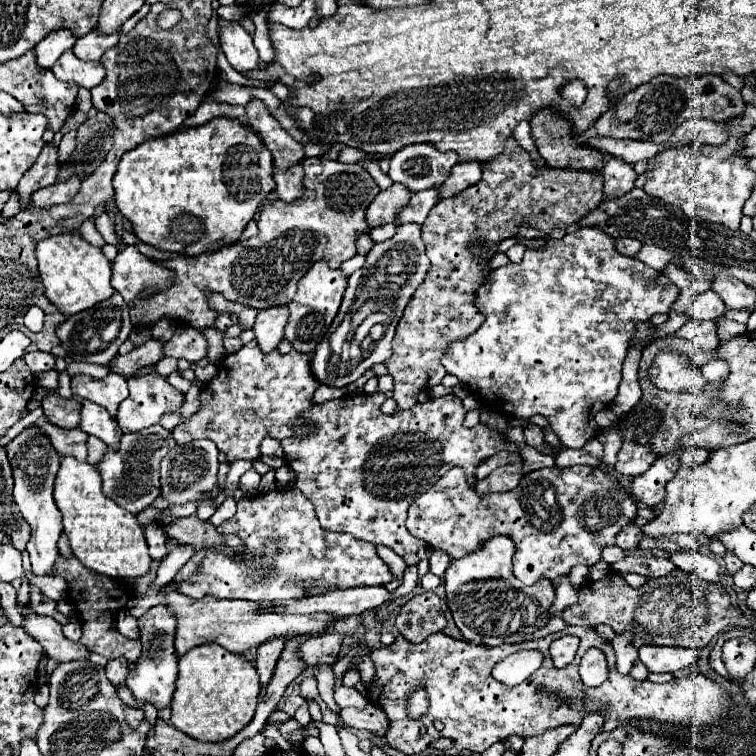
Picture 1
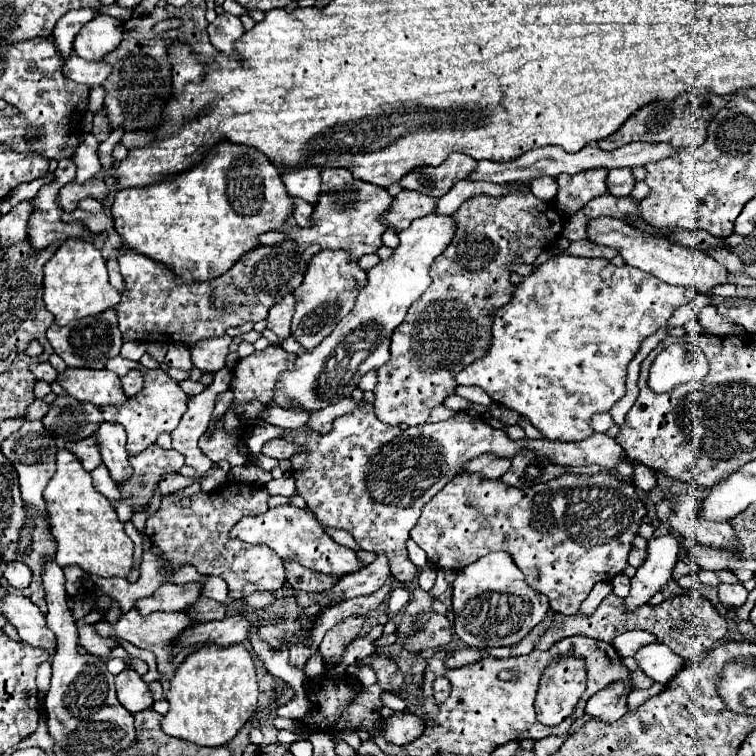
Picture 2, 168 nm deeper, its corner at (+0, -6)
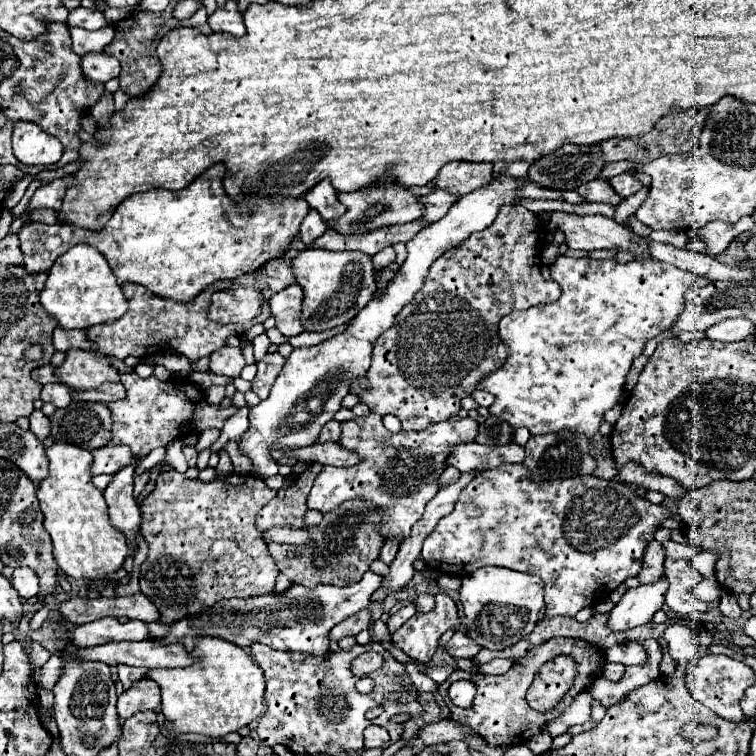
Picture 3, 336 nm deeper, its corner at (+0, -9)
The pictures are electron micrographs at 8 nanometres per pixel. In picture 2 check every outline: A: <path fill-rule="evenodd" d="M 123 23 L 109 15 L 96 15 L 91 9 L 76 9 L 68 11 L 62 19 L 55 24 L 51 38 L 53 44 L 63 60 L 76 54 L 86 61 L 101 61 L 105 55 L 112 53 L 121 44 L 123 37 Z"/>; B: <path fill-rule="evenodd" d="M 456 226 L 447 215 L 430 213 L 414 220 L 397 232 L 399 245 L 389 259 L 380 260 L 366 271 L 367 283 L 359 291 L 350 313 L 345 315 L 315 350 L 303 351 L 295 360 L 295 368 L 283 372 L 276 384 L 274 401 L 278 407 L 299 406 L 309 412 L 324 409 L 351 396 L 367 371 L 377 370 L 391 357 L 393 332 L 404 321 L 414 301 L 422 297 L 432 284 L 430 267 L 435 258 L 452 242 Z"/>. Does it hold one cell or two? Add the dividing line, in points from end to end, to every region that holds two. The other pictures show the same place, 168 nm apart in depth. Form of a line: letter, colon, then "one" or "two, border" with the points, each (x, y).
A: two, border (96, 16), (89, 20), (74, 36), (72, 42), (72, 51), (74, 53)
B: one

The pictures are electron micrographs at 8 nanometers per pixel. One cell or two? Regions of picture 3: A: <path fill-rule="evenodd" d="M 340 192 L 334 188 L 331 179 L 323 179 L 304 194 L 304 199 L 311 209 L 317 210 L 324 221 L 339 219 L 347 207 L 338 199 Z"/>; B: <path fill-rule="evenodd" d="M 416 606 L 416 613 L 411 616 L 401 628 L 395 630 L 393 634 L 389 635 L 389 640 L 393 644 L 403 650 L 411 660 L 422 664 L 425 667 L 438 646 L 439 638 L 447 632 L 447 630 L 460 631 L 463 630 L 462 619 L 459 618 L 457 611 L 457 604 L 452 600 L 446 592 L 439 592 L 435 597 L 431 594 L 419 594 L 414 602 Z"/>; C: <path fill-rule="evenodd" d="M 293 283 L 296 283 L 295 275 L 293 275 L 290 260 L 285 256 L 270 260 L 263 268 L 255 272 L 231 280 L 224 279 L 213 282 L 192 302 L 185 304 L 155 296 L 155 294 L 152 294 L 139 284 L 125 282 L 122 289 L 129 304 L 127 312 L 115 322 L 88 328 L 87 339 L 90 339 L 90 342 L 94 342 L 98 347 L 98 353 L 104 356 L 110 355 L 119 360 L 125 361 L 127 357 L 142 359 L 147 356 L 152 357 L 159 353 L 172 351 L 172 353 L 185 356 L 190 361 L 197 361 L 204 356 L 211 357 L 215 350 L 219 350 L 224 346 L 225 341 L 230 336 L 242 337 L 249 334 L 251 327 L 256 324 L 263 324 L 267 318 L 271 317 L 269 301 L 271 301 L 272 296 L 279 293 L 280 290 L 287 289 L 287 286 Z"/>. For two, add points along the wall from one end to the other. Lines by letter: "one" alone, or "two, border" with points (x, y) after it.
A: one
B: two, border (435, 597), (435, 604), (431, 609), (424, 613), (416, 613)
C: one

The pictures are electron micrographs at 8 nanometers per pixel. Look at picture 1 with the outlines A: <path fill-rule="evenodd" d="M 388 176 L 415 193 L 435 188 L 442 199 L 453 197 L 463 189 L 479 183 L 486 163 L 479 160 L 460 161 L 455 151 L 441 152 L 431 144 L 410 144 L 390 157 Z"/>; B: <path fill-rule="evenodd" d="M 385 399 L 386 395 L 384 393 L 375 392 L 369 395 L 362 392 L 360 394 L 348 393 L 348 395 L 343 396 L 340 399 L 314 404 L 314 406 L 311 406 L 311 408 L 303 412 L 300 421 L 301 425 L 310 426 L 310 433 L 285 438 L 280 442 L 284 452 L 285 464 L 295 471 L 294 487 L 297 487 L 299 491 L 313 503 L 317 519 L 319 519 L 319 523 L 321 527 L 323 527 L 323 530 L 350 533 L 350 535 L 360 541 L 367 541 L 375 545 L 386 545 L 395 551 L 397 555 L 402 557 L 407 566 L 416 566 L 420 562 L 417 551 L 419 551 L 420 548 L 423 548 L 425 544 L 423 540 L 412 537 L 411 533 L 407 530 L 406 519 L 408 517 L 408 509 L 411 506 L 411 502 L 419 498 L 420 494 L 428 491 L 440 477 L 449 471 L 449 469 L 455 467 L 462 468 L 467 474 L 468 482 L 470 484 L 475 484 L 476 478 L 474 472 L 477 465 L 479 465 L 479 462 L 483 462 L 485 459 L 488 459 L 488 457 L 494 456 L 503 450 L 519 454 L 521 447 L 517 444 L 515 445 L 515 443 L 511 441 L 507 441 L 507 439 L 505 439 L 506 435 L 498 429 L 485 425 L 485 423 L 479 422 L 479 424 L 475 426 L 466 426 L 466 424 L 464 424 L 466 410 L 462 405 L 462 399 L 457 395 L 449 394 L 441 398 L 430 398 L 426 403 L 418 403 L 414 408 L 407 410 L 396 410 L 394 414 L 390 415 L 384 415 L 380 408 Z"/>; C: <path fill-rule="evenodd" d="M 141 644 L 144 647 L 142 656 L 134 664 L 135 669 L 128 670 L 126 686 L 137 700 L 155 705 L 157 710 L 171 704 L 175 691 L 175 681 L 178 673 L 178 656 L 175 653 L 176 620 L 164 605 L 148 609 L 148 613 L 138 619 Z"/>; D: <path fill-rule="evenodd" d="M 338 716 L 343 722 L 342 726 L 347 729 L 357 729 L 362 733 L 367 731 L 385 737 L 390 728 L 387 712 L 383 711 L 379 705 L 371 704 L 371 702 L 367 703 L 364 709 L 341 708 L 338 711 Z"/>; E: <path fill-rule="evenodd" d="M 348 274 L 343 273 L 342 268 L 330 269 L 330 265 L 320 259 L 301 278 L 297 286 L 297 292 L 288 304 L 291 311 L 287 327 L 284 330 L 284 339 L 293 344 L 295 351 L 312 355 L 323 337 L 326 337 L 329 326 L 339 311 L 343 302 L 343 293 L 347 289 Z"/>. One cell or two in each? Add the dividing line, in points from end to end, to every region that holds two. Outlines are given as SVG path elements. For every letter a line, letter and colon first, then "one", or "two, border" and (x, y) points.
A: two, border (460, 162), (450, 171), (441, 184), (433, 187)
B: one
C: one
D: one
E: one

